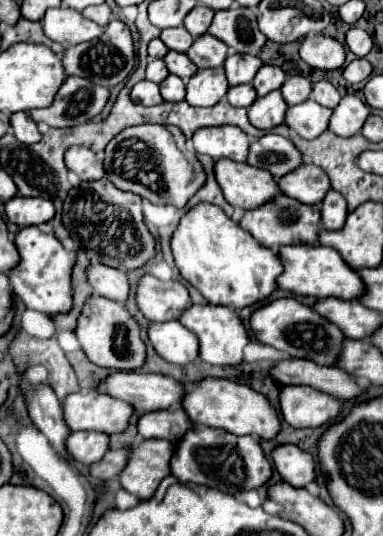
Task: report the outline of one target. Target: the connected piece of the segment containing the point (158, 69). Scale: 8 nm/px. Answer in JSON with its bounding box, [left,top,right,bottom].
[146,59,168,83]

